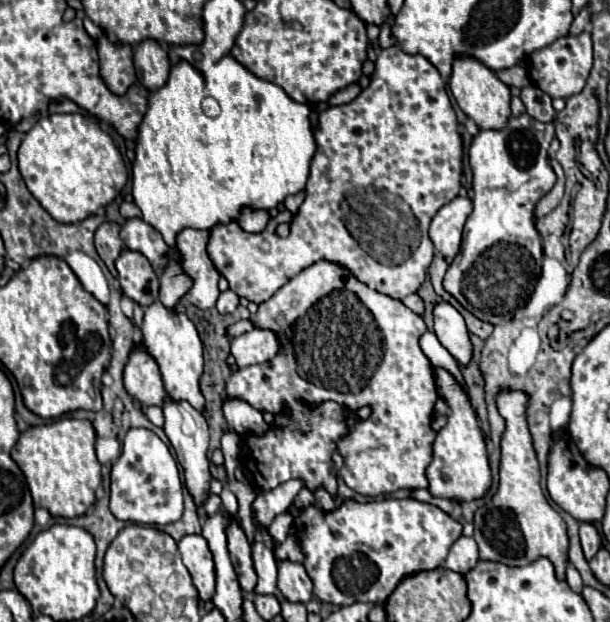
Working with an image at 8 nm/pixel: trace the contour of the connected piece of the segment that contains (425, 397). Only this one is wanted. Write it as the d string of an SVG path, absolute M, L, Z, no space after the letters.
M320 260L284 284L270 300L262 302L252 320L258 328L278 334L280 352L264 364L234 372L226 380L226 394L236 394L236 398L244 398L256 410L268 410L274 414L276 410L284 408L284 400L288 396L308 400L310 404L334 400L346 404L350 410L372 406L372 418L364 422L354 418L348 420L350 434L348 438L342 438L338 446L338 452L346 456L340 472L342 480L362 496L428 488L426 468L432 462L432 442L436 436L436 432L430 428L430 420L438 394L432 378L432 364L418 346L418 336L426 332L426 324L418 314L406 308L400 300L370 290L348 268L336 262Z

